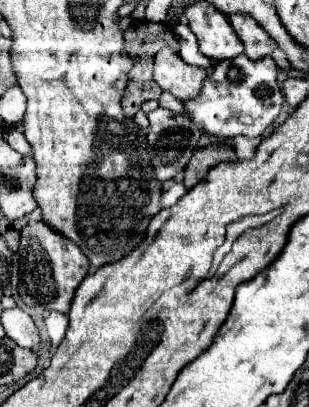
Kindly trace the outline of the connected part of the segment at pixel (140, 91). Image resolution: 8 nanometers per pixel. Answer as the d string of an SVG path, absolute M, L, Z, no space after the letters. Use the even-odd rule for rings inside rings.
M135 58L133 60L133 70L129 74L129 80L133 80L133 84L127 84L125 94L123 94L123 112L127 118L133 118L135 112L141 110L141 104L153 98L159 98L159 86L153 80L153 62L151 60L141 60Z

